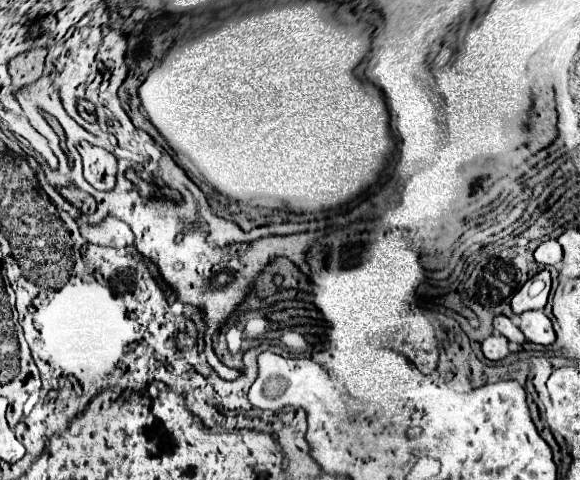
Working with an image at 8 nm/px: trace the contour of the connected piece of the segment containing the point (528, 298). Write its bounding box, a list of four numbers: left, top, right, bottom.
[510,269,550,313]

